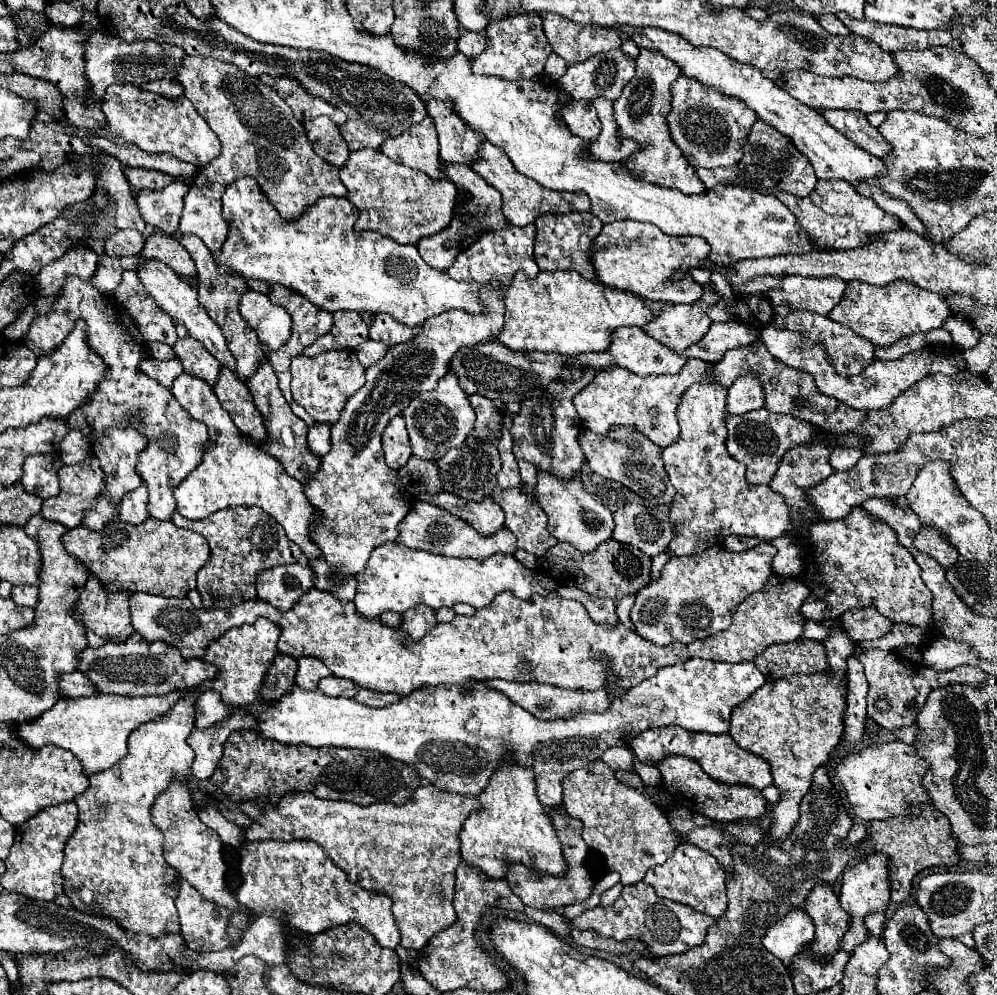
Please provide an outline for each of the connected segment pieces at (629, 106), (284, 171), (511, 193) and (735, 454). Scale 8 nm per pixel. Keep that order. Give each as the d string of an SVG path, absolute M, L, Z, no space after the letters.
M641 52L637 58L637 74L635 78L625 86L625 92L621 98L613 102L613 118L617 124L617 136L619 138L631 138L641 148L621 164L633 174L639 176L645 182L681 190L683 194L705 194L705 186L699 180L693 166L687 164L681 150L673 144L665 116L669 114L671 104L671 84L681 76L677 72L677 66L671 60L665 60L665 56L653 56L653 52Z
M185 56L179 74L181 74L181 84L185 88L185 98L193 102L195 110L207 120L211 130L221 140L221 154L217 156L217 160L213 160L213 164L207 164L205 168L199 170L195 184L189 188L185 196L181 232L199 236L205 242L205 246L217 254L229 234L229 222L221 216L221 196L231 182L245 176L257 180L261 192L275 206L275 210L283 220L301 218L307 206L315 204L323 196L347 196L347 188L339 178L339 168L333 168L331 164L321 160L313 152L313 148L309 148L303 124L295 120L291 108L285 104L283 98L279 98L277 92L273 92L273 88L265 86L259 78L245 74L243 70L239 70L229 62L217 58L205 58L205 56Z
M489 142L483 144L483 148L479 150L481 160L473 162L473 170L477 174L481 174L501 196L503 196L503 214L507 218L509 224L513 226L527 226L531 222L535 222L541 214L569 214L569 212L589 212L589 198L581 196L581 194L569 194L569 192L553 192L549 188L543 188L541 184L537 184L535 180L519 174L511 160L505 156L505 152L501 152L499 148L491 146Z
M765 408L753 410L749 414L741 414L741 416L727 416L725 424L727 424L727 440L725 440L727 452L737 462L747 464L747 480L751 484L769 484L773 474L779 468L781 458L785 456L785 452L789 448L811 446L817 438L825 440L833 448L833 452L829 456L829 464L831 464L833 470L849 470L863 456L861 450L841 446L837 436L831 436L829 432L825 432L823 428L819 428L819 426L815 426L811 422L793 420L793 416L777 416L777 414L773 414L773 412L765 410Z

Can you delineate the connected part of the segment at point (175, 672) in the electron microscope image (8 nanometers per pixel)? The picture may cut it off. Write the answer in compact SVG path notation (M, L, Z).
M137 632L129 636L125 644L103 644L101 648L85 648L81 652L81 672L85 672L97 684L99 692L105 694L125 694L125 696L145 696L145 694L169 694L173 690L197 688L207 680L217 676L217 666L203 660L185 660L179 652L169 648L161 656L149 654L147 640L141 640Z

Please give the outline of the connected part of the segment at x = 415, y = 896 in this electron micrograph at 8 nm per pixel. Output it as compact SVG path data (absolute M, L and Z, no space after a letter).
M429 784L419 786L413 796L401 806L391 802L359 806L351 802L321 800L313 792L299 792L284 795L277 806L256 808L253 802L245 801L240 804L240 808L253 818L253 823L258 823L257 840L315 840L319 846L325 848L333 864L347 872L349 880L361 884L365 890L385 892L393 900L393 916L401 932L401 946L411 950L423 950L437 932L445 930L457 920L453 908L455 870L461 862L457 860L457 832L461 830L461 824L467 820L467 816L481 808L477 798L443 792Z

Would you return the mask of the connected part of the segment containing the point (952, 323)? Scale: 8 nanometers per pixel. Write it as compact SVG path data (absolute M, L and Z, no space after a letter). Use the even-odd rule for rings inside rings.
M949 316L945 322L943 322L943 328L951 334L953 342L959 346L959 348L973 348L977 346L979 338L981 338L981 332L973 326L969 326L967 322L959 322L957 318Z

